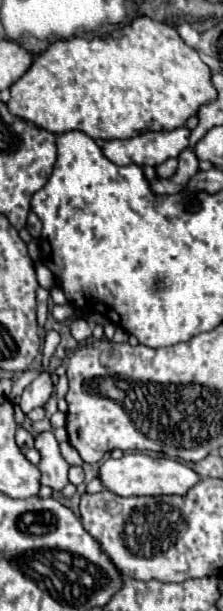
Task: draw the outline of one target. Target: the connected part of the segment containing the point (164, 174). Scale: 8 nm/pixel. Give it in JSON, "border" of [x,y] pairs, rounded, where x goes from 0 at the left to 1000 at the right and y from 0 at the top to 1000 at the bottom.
{"border":[[[758,259],[758,262],[740,262],[722,272],[695,275],[704,291],[776,291],[785,282],[794,282],[794,268],[803,268],[794,259]]]}

